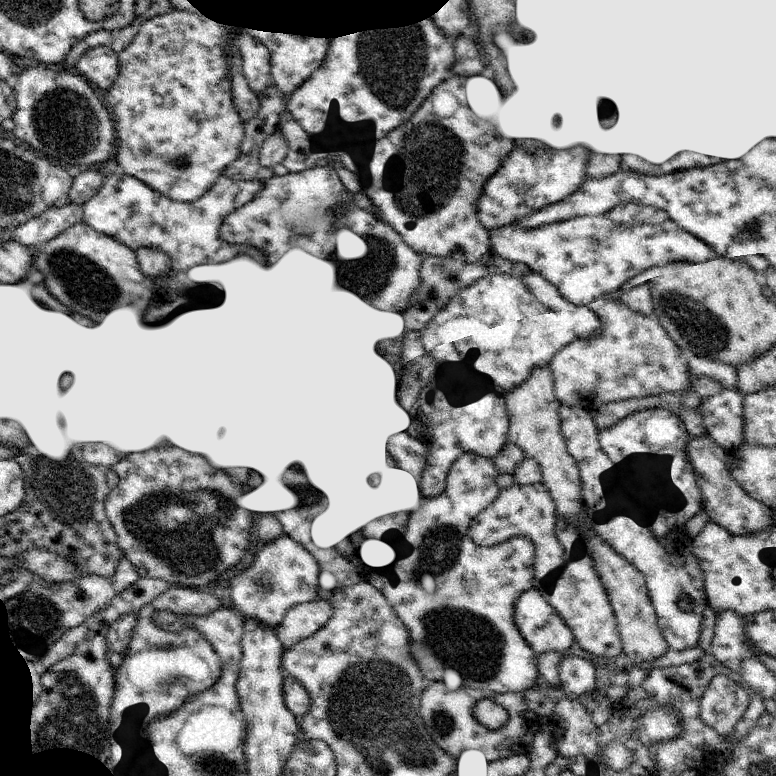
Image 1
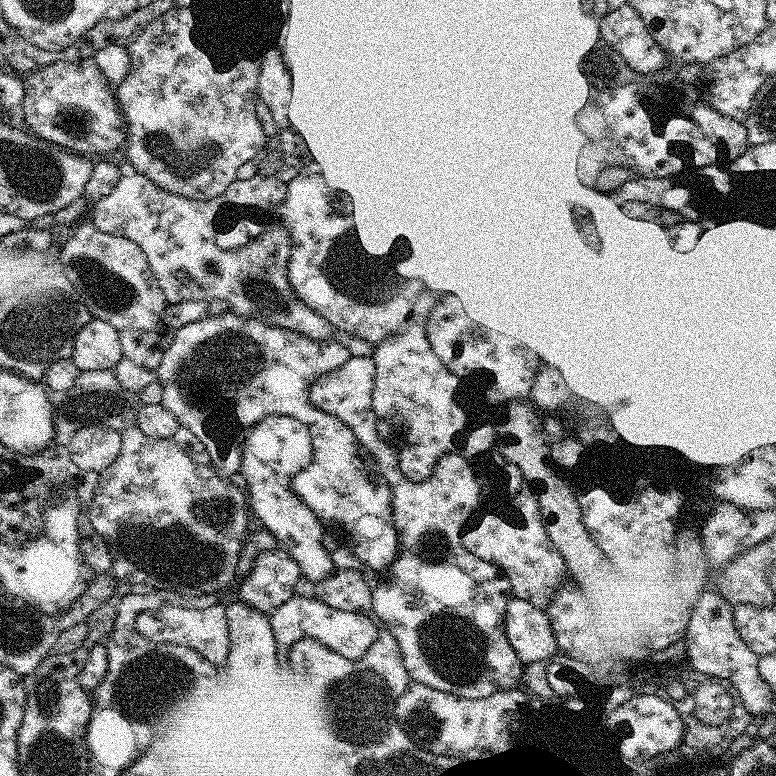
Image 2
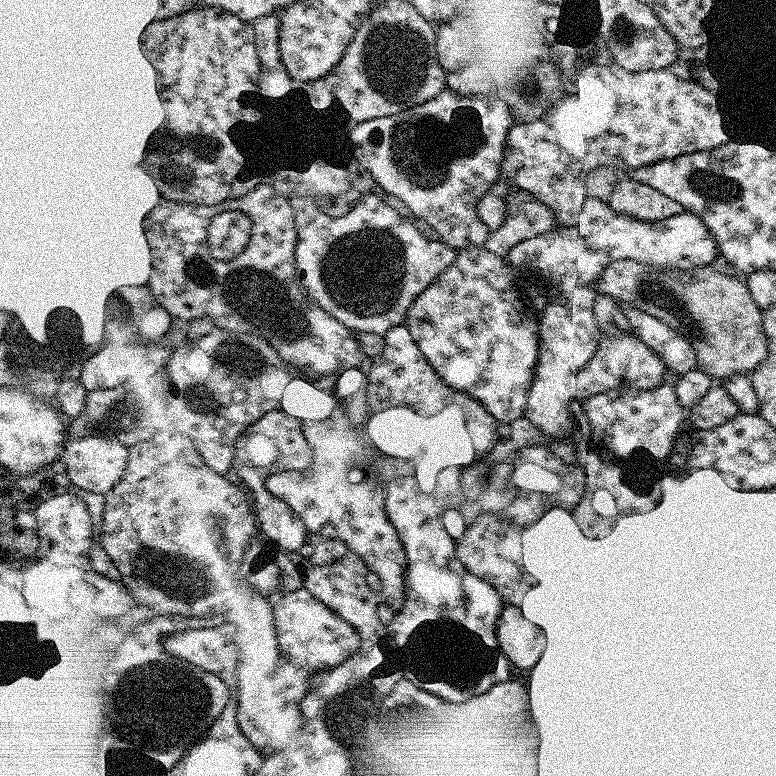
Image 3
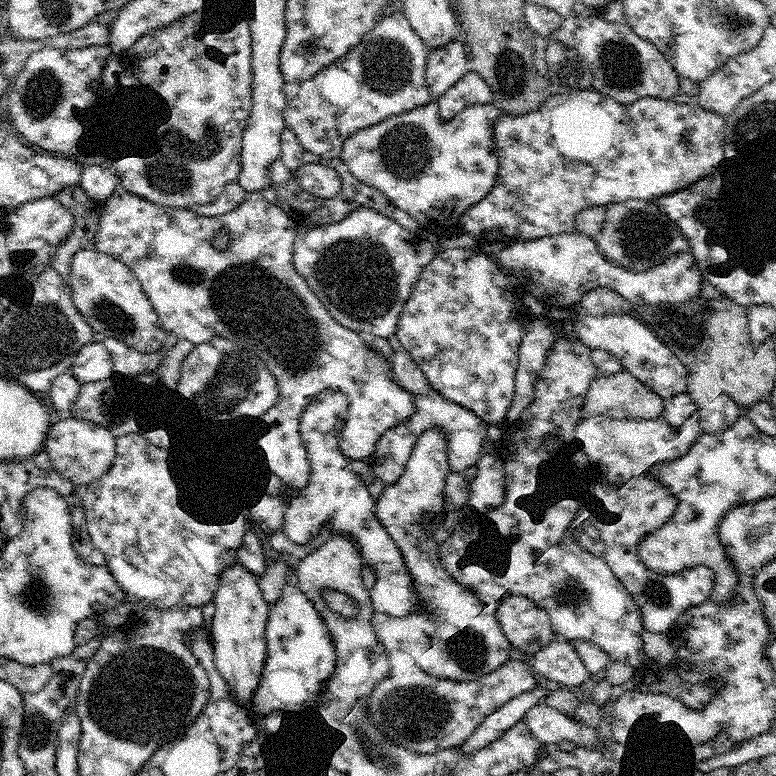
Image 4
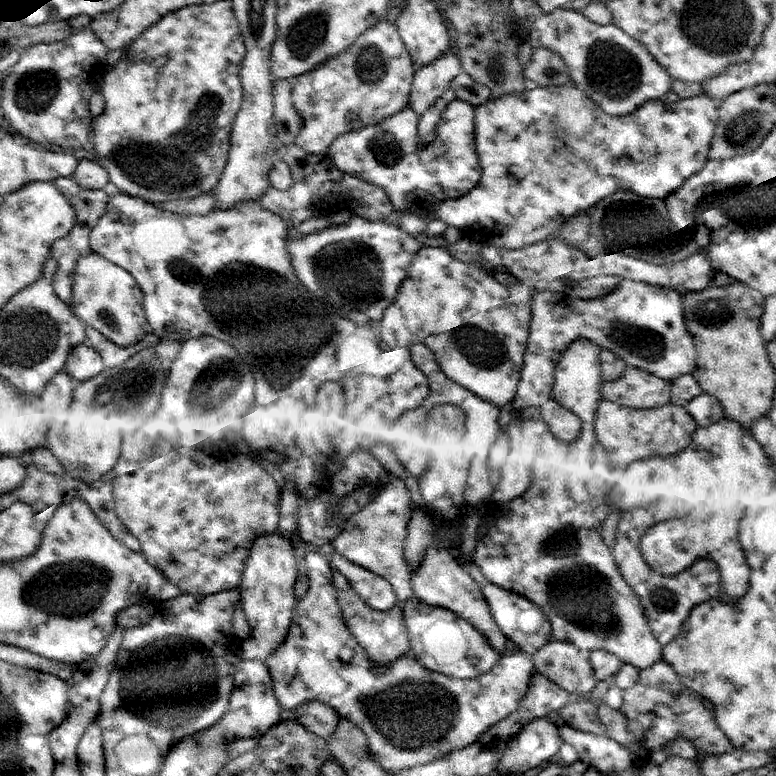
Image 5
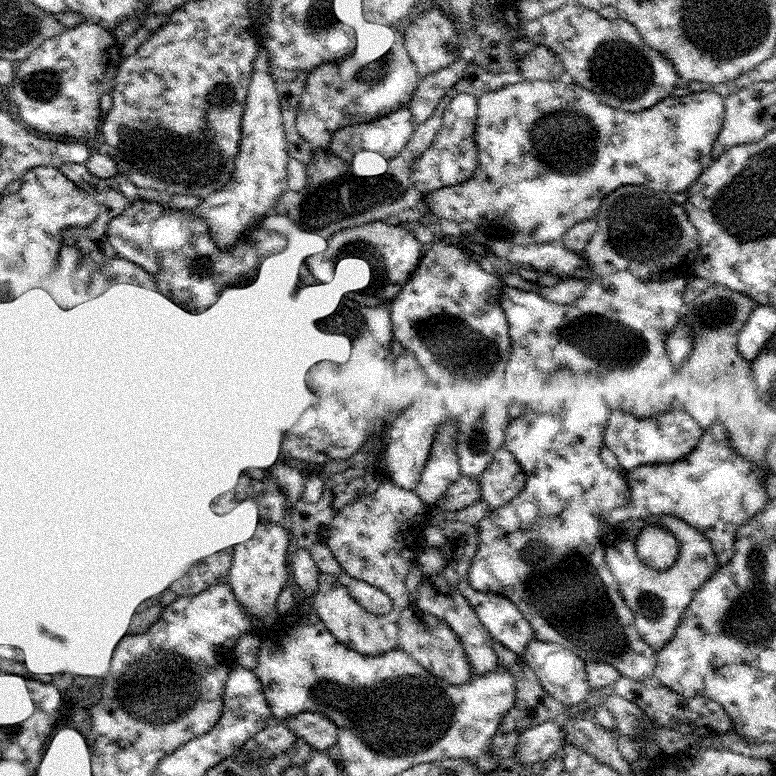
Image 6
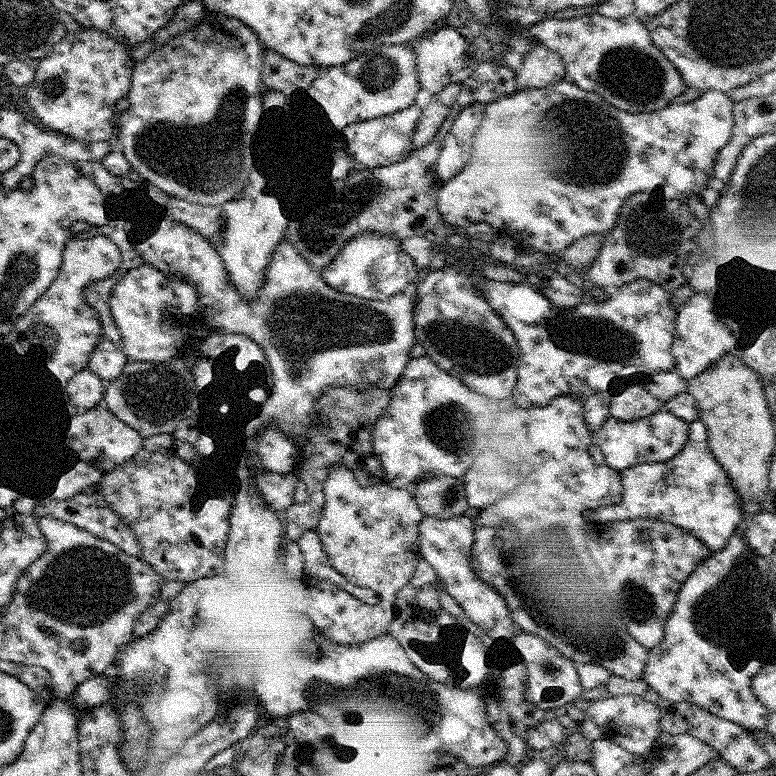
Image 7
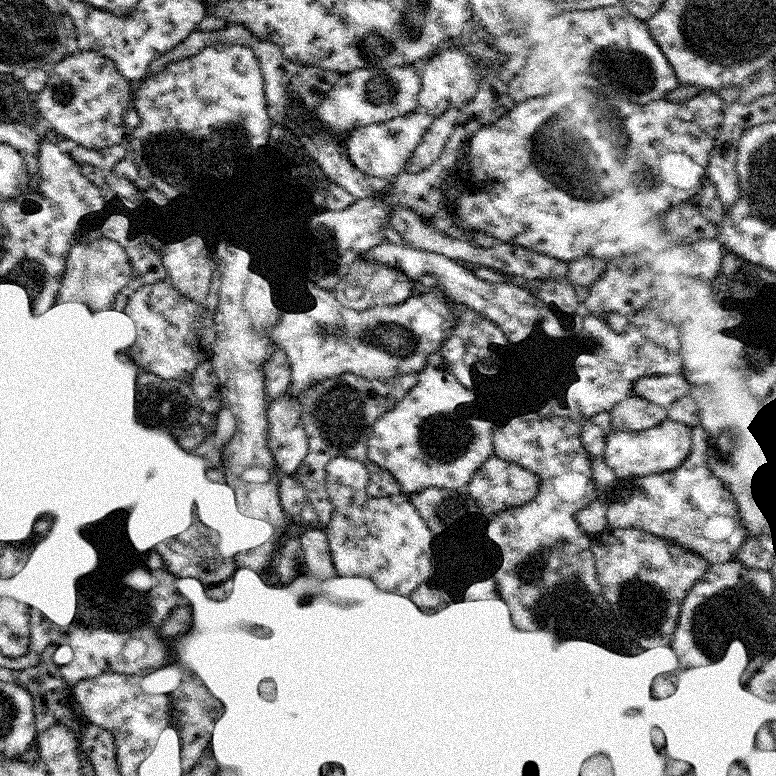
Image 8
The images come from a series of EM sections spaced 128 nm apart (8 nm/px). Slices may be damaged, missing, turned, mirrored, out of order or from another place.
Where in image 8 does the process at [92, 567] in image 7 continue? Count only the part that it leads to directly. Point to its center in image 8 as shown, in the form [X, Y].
[104, 611]

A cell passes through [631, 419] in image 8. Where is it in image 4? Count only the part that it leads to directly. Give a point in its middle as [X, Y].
[620, 397]

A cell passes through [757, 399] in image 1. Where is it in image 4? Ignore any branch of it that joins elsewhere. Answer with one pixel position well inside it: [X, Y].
[720, 412]

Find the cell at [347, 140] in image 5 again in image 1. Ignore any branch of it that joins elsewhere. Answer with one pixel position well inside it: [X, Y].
[426, 178]

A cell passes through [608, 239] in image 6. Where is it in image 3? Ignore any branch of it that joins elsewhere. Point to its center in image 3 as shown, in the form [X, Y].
[630, 198]

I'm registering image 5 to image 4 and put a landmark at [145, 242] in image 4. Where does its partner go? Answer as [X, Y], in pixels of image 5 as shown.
[135, 238]

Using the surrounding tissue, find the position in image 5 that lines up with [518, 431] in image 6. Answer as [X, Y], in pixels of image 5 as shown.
[512, 425]

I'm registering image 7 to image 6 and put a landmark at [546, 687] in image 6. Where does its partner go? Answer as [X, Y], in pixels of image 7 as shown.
[536, 685]

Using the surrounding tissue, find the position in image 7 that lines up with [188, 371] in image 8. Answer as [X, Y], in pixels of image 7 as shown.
[183, 362]

